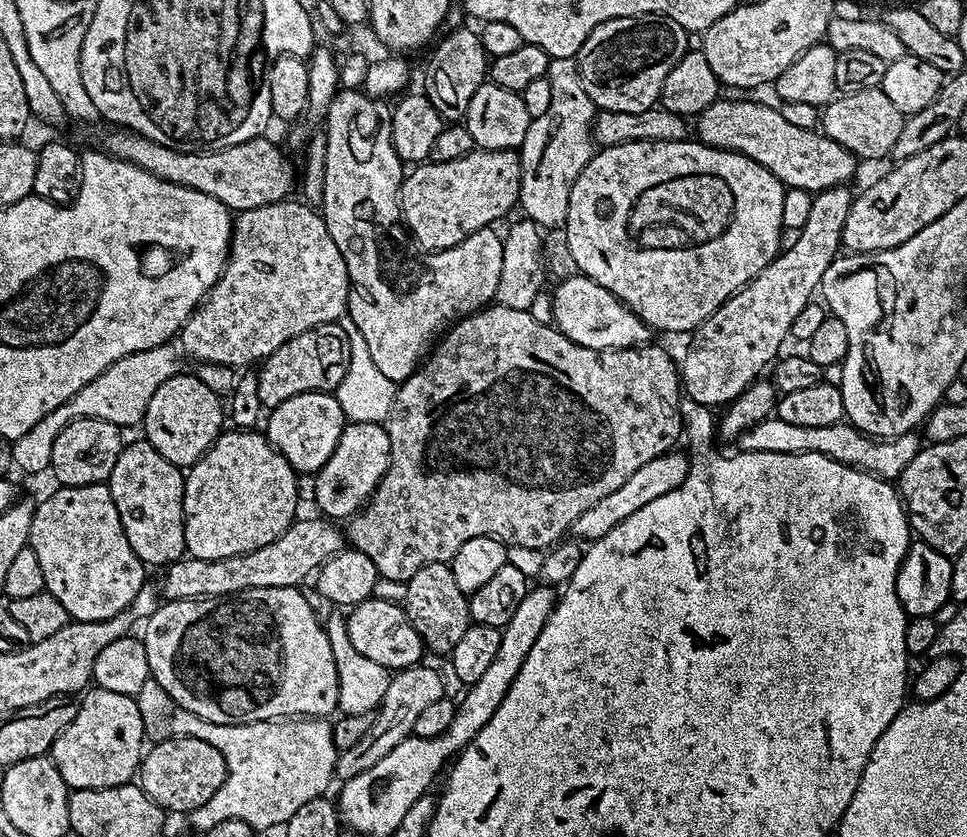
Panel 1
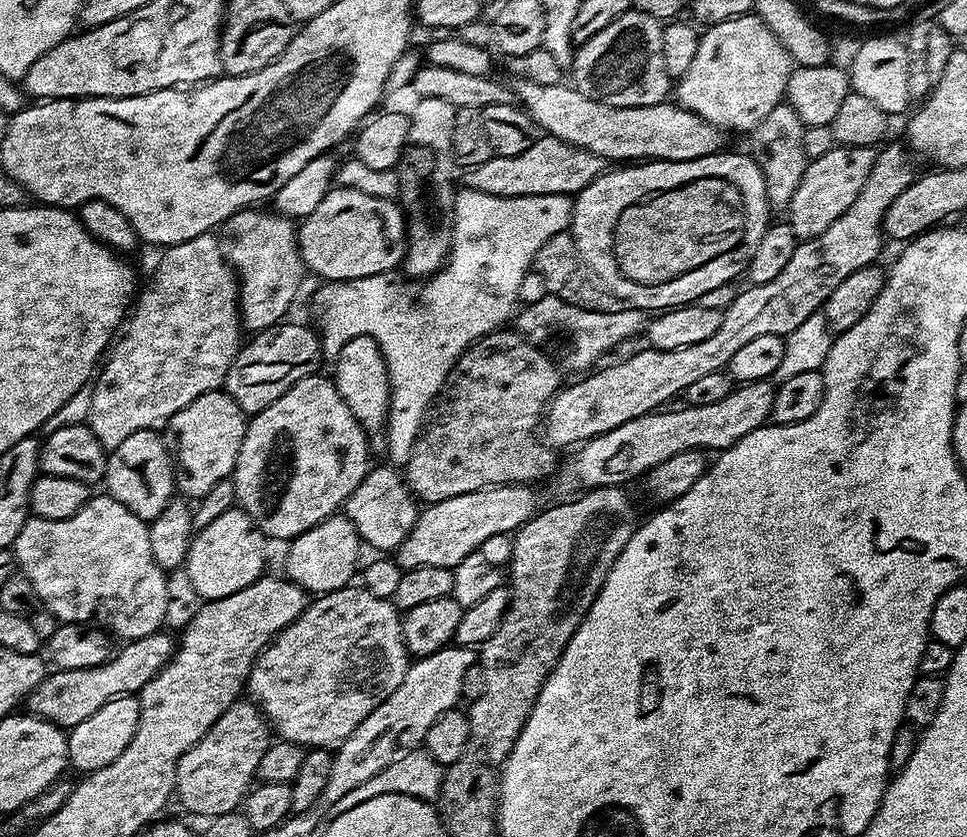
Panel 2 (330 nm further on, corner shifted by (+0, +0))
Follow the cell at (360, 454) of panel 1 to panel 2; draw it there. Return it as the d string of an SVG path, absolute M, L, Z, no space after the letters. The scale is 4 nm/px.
M369 467L368 473L358 482L342 505L343 515L356 527L357 534L365 545L381 548L381 553L395 553L396 547L410 534L418 515L418 504L411 492L408 482L395 467Z

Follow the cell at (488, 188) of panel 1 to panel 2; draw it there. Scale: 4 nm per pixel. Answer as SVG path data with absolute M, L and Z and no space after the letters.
M333 186L329 188L326 198L318 202L315 210L299 221L298 243L305 269L311 275L313 272L314 275L321 276L321 281L370 278L370 274L392 272L401 267L404 253L408 250L408 225L404 209L396 200L374 198L370 194L362 194L362 190Z

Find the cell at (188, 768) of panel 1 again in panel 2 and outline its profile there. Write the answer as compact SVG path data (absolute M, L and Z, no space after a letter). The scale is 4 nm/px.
M251 699L236 700L178 762L174 792L185 810L203 818L237 811L257 779L258 762L269 743L270 725L264 713Z

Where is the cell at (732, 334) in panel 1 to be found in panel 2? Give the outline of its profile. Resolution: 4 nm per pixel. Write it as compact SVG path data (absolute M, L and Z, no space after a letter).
M837 146L831 148L822 158L809 160L804 165L802 182L798 182L798 190L794 190L794 198L786 209L787 223L791 224L794 234L800 240L810 240L820 236L844 211L858 198L866 178L870 178L870 170L876 161L877 149L845 148Z

